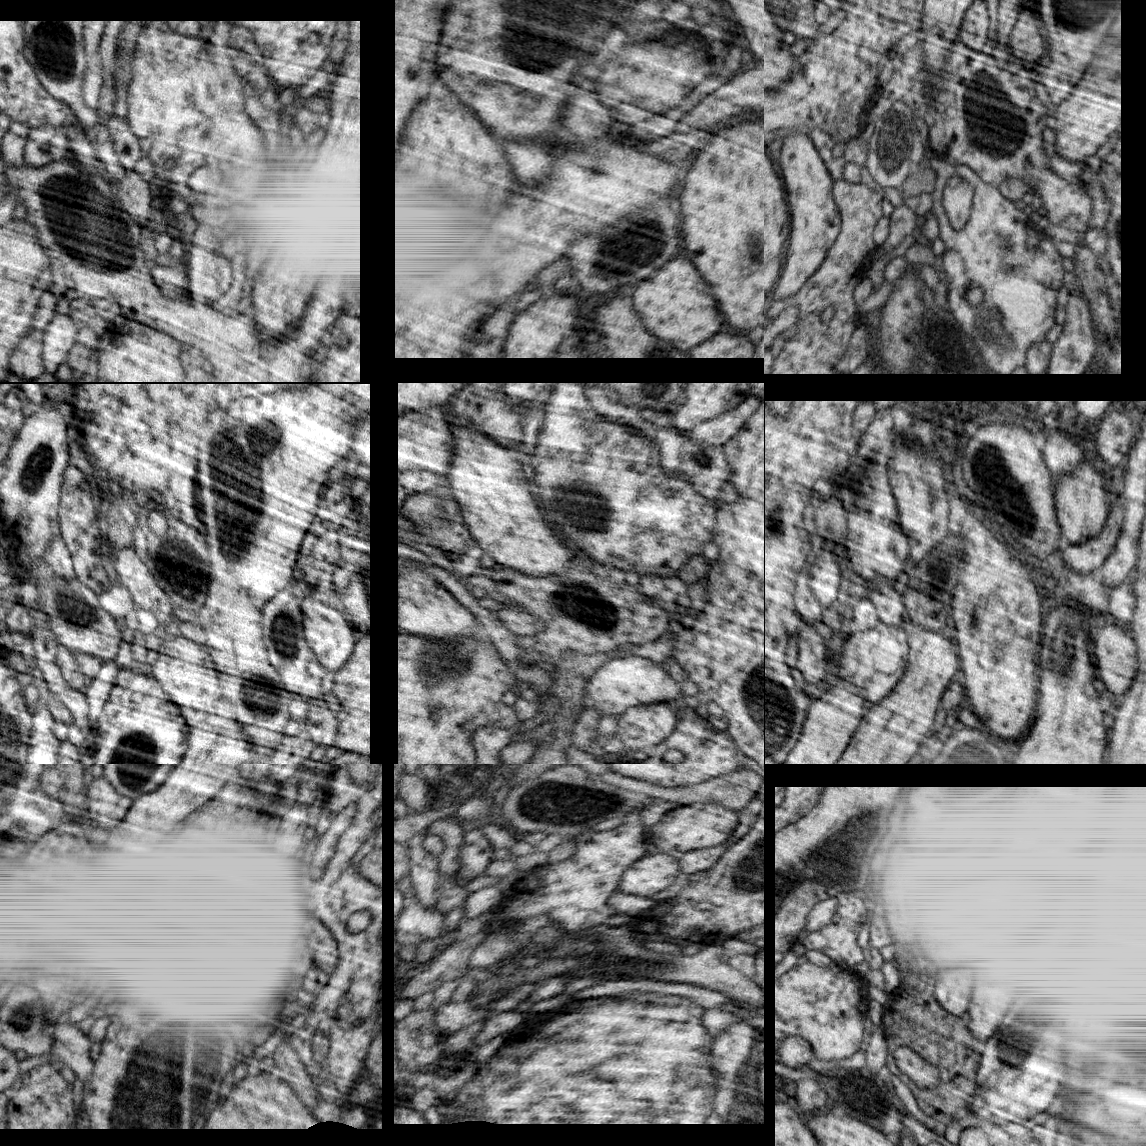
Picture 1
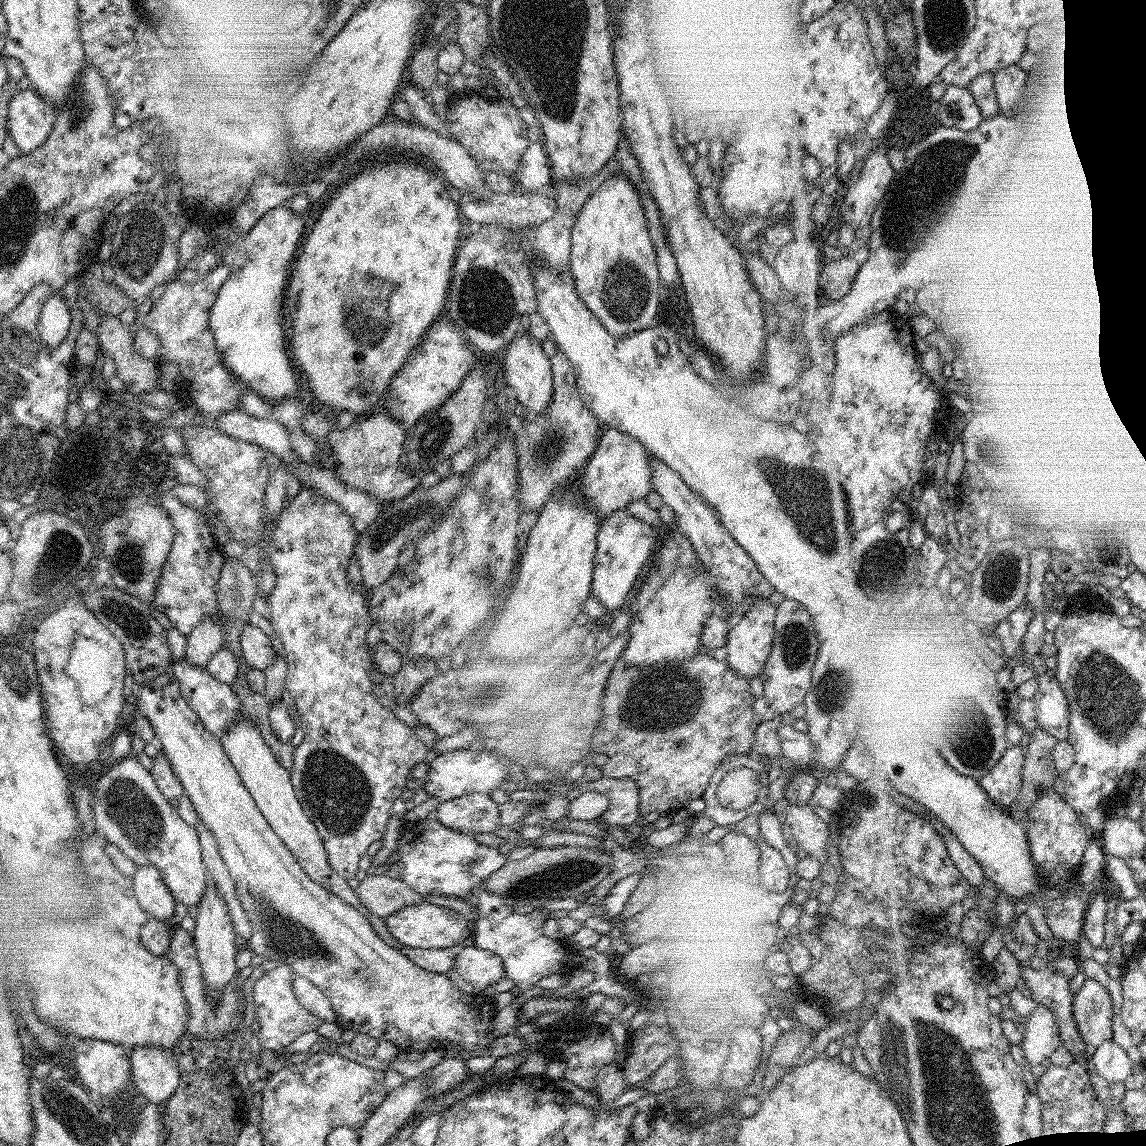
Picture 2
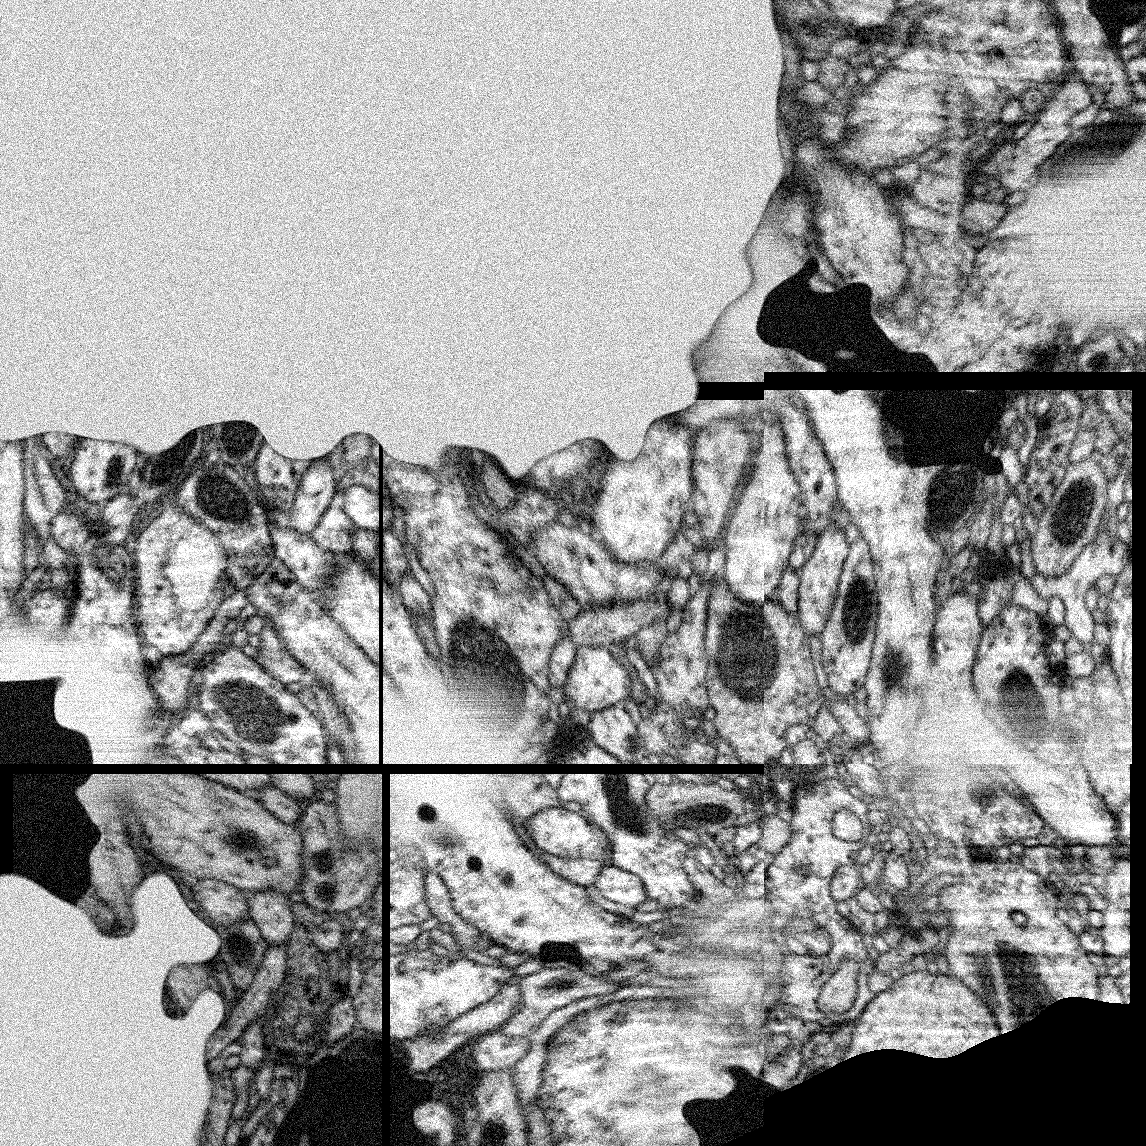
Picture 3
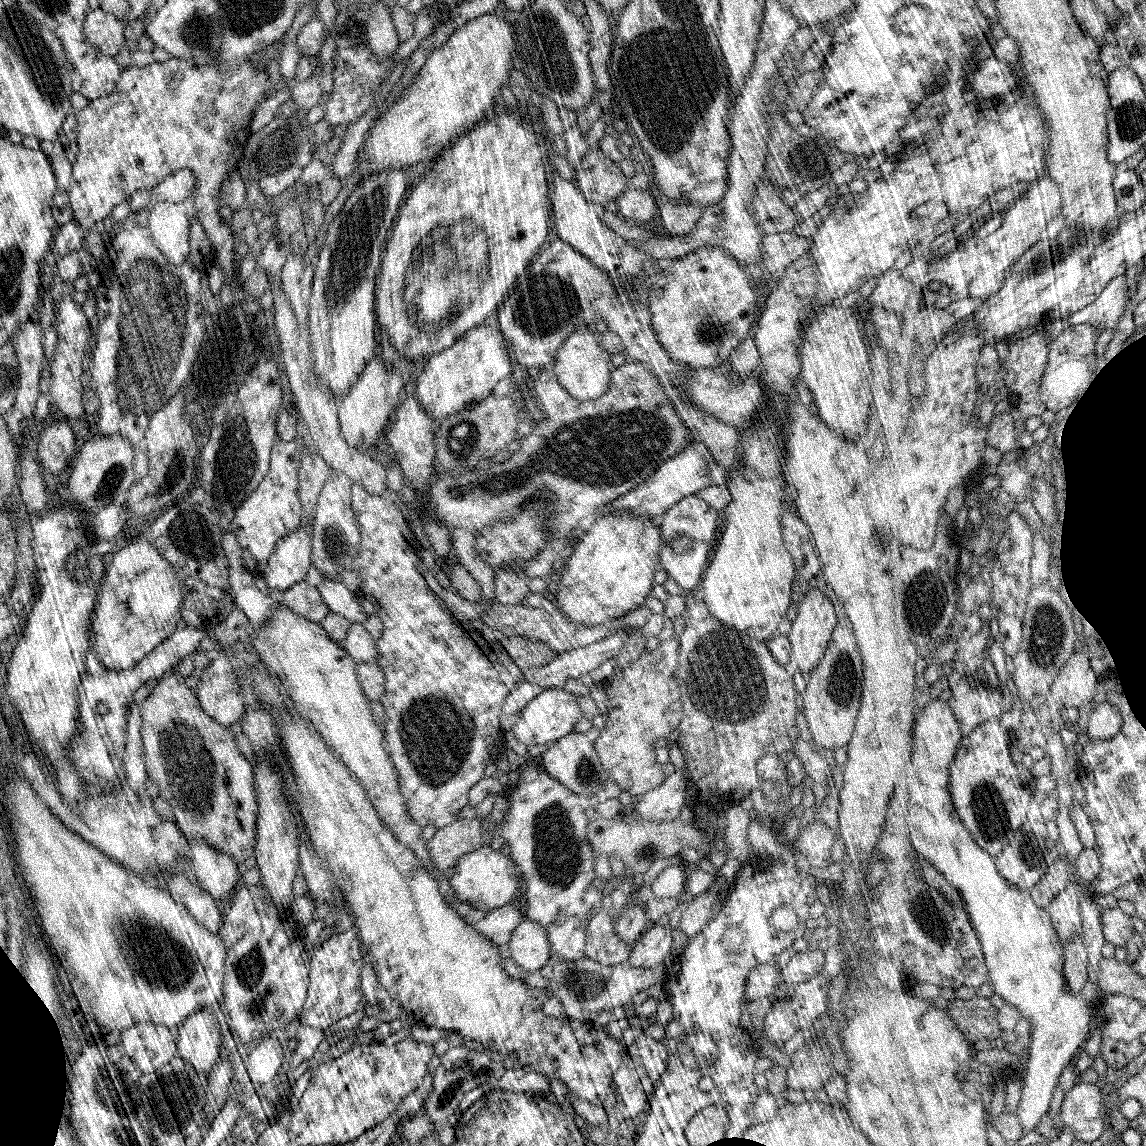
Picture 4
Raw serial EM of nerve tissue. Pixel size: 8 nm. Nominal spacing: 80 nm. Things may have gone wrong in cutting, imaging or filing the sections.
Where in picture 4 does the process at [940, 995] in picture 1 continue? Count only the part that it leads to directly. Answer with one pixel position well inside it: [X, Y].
[199, 1038]

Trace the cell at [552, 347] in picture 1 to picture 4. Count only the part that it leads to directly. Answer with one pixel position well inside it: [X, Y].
[582, 368]

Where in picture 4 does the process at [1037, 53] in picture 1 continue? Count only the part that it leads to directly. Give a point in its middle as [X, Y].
[105, 33]

